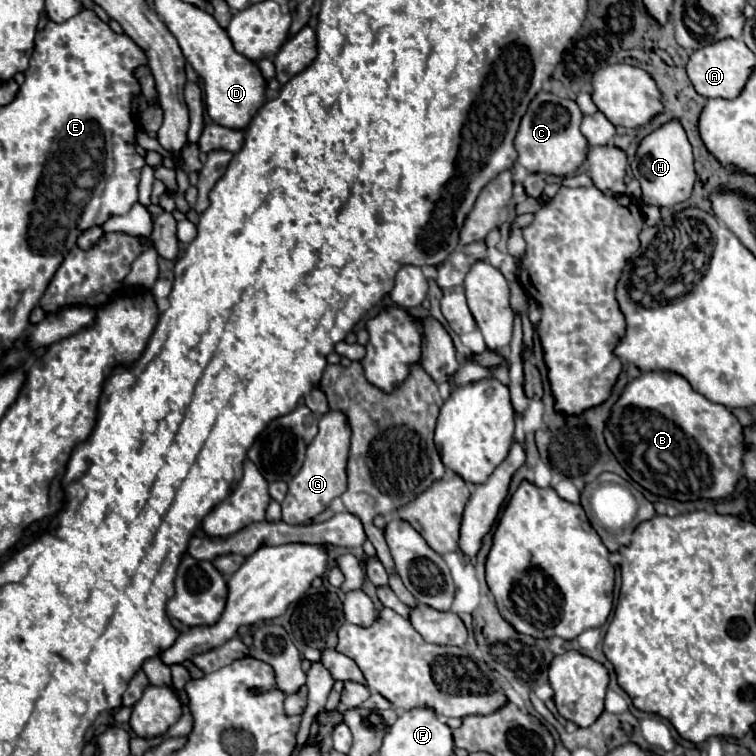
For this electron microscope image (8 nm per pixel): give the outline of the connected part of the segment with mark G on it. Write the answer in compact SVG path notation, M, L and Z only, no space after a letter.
M327 411L319 421L319 433L307 447L307 457L301 471L289 481L289 491L281 503L283 521L289 525L309 523L335 497L345 493L347 455L351 445L351 427L341 411Z

